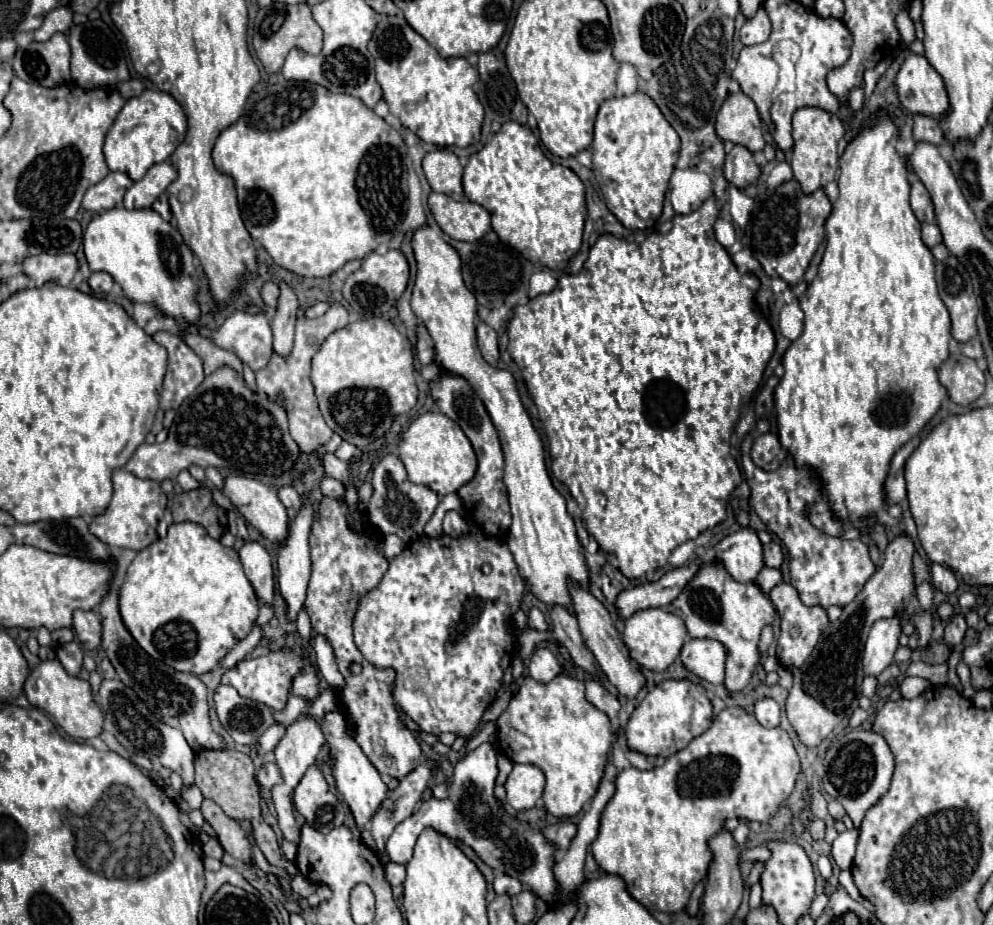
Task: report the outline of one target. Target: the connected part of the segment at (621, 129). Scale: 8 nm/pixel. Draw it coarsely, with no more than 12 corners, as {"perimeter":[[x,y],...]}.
{"perimeter":[[643,92],[605,100],[593,174],[629,230],[663,212],[679,136]]}

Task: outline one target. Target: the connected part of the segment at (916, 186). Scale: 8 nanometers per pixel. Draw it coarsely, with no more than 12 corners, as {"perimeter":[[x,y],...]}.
{"perimeter":[[911,186],[911,208],[921,222],[935,222],[931,196]]}

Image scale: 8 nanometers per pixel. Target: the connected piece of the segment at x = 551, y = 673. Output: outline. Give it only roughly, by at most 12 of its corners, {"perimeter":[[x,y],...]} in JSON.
{"perimeter":[[535,648],[529,674],[549,682],[561,664],[549,648]]}

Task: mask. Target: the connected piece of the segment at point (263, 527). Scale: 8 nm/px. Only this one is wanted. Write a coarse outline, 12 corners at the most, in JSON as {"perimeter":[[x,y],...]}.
{"perimeter":[[249,476],[225,478],[223,494],[275,546],[289,536],[277,492]]}

